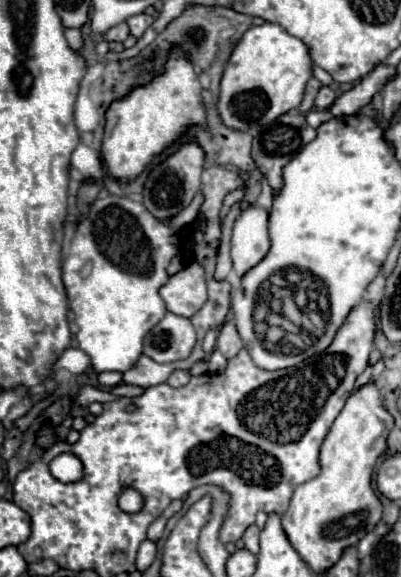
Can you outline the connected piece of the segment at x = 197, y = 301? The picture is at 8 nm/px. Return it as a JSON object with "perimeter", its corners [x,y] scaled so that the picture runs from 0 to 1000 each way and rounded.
{"perimeter":[[[474,458],[444,475],[424,478],[424,485],[399,499],[399,513],[424,541],[479,551],[519,520],[504,461]]]}

